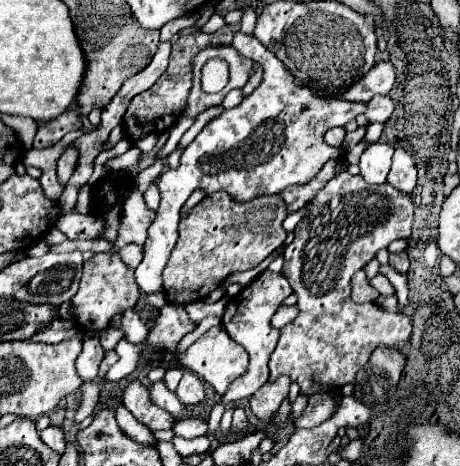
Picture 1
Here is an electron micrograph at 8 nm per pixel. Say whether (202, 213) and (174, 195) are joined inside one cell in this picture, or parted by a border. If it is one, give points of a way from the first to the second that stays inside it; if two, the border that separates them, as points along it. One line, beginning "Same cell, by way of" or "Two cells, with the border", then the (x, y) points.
Two cells, with the border (204, 195), (225, 191), (233, 200), (239, 202), (249, 202), (249, 200), (254, 200), (256, 197), (261, 196), (272, 196), (275, 194), (280, 195)

